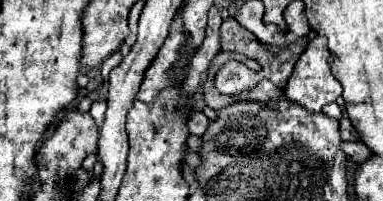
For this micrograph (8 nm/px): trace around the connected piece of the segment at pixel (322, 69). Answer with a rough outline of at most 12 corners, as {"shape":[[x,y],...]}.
{"shape":[[315,36],[285,86],[287,100],[321,112],[341,96],[329,48]]}

